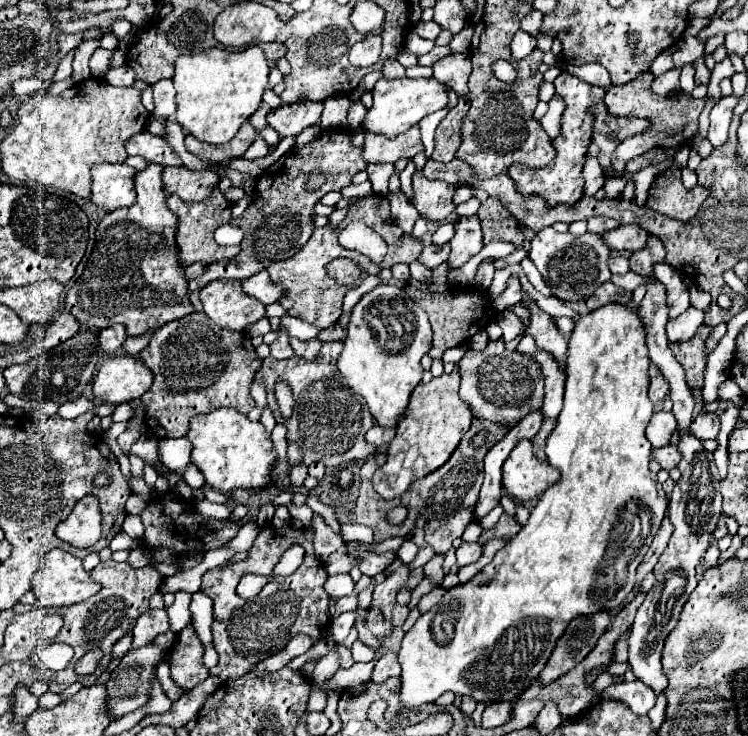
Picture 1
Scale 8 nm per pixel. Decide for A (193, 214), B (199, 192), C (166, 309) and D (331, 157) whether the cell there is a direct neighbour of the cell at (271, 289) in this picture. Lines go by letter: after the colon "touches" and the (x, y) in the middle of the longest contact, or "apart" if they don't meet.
A: apart
B: apart
C: apart
D: touches (252, 275)

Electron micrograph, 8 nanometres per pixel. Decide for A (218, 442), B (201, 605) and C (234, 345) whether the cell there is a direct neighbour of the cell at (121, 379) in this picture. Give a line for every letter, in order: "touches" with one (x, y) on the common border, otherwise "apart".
A: apart
B: apart
C: touches (151, 371)

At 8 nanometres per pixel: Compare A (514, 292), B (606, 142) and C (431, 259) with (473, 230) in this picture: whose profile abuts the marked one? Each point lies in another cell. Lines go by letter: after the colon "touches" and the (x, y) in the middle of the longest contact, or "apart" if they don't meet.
A: apart
B: apart
C: touches (450, 252)

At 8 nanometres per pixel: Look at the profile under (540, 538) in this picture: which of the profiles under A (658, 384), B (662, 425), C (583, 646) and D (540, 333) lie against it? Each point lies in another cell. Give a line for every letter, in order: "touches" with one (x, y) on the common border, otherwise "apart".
A: touches (649, 384)
B: touches (645, 430)
C: touches (565, 631)
D: touches (565, 352)

